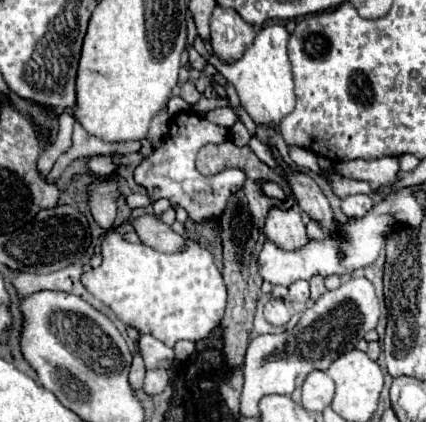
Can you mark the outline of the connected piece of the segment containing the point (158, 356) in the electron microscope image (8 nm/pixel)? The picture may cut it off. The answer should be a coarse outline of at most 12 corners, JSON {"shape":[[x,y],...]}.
{"shape":[[143,334],[139,348],[147,368],[169,368],[173,348]]}

